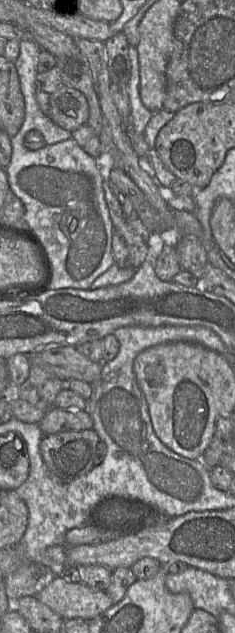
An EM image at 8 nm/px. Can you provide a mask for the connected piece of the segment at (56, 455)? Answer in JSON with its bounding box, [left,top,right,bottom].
[40,429,99,483]

